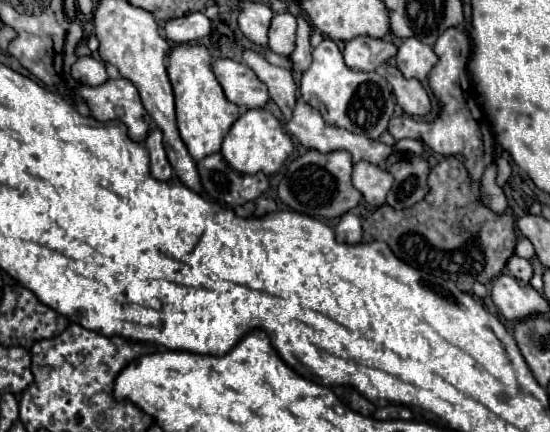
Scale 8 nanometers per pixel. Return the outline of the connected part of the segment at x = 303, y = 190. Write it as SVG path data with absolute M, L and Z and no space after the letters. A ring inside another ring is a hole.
M308 150L304 156L298 156L294 162L290 162L280 186L278 196L280 200L290 206L292 210L312 216L312 218L338 218L344 212L358 206L362 200L362 194L352 186L352 156L346 150L334 150L328 154L322 154L318 150Z

